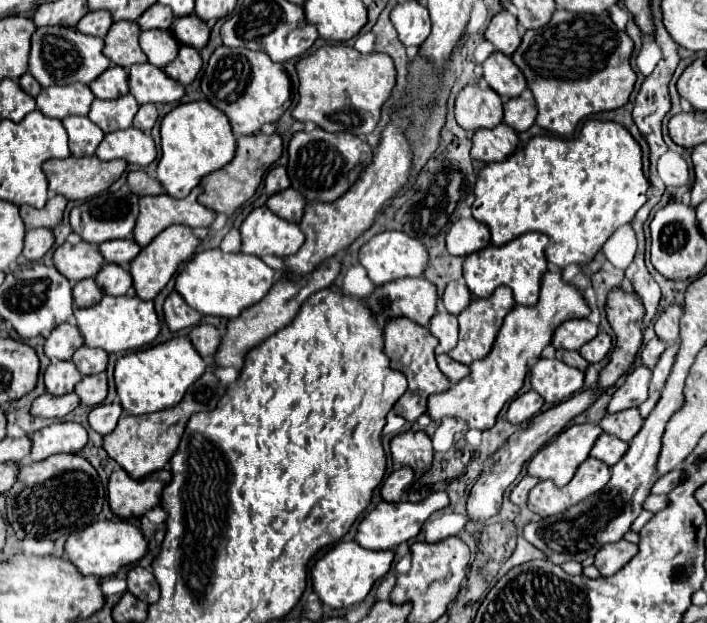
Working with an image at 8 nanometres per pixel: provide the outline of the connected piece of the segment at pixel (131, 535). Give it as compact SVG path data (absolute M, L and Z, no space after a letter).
M123 520L93 522L87 528L69 534L69 538L65 542L65 556L69 558L69 562L75 564L83 576L95 576L95 578L113 576L123 566L139 562L143 558L145 550L147 550L147 542L143 538L143 532L137 526L123 522Z

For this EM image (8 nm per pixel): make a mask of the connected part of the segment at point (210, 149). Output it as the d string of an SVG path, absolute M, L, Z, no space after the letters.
M205 100L187 102L173 108L161 120L161 160L157 164L157 180L173 198L187 196L199 180L223 168L235 156L235 136L227 116Z

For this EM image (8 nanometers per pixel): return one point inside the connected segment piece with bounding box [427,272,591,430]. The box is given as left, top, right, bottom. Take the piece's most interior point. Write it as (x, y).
(478, 398)

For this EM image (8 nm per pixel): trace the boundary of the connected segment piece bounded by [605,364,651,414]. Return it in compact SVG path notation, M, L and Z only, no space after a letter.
M643 364L637 366L625 380L625 384L615 390L615 394L611 396L609 404L607 404L607 414L613 412L621 412L633 406L639 406L647 400L649 396L649 380L651 380L651 370L645 368Z

